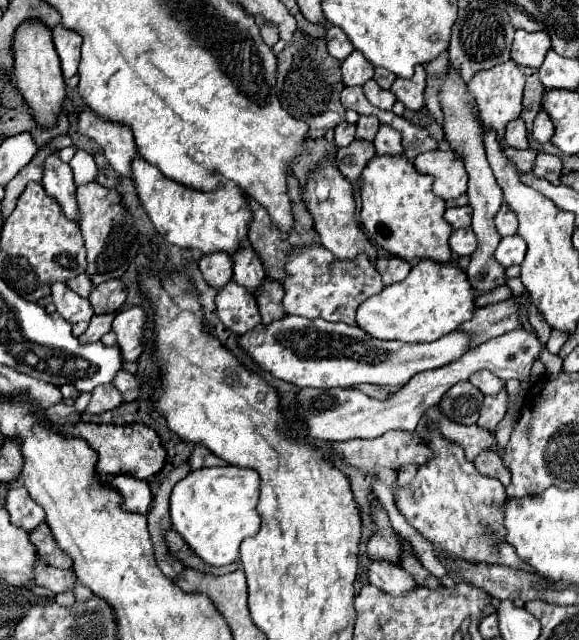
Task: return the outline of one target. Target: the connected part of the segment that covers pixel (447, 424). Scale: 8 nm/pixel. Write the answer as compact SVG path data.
M431 407L425 413L425 421L429 423L437 423L441 435L449 441L459 443L465 449L465 457L469 461L473 461L479 453L487 451L487 449L495 449L495 437L483 429L479 429L477 425L459 425L449 421L445 415L441 415L437 411L437 407Z

